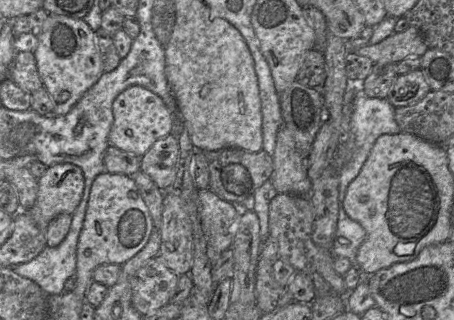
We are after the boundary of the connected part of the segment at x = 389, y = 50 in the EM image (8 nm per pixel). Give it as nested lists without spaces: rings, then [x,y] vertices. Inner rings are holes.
[[[410,26],[404,32],[394,32],[380,43],[368,43],[356,49],[356,54],[368,57],[375,64],[386,64],[398,63],[410,57],[421,57],[427,49],[420,30]]]

